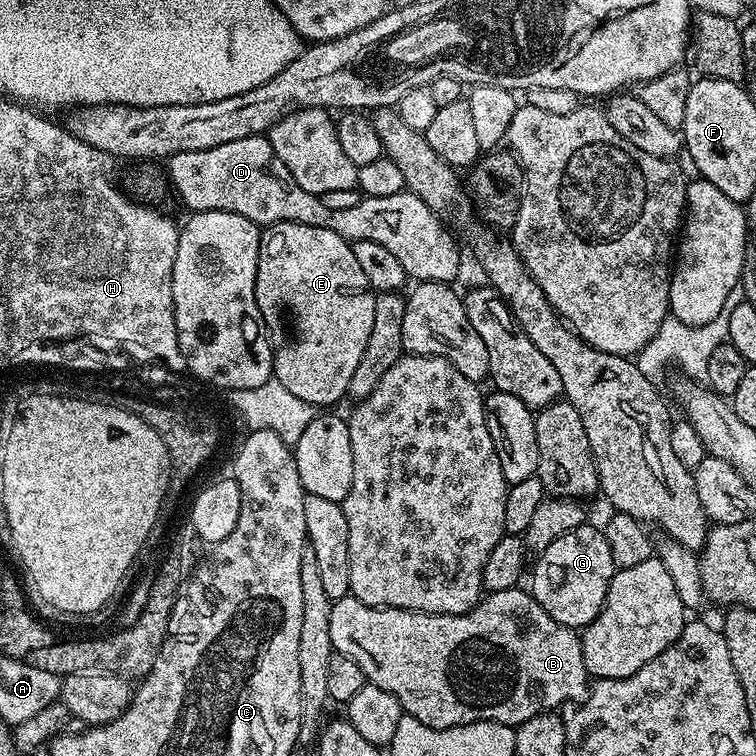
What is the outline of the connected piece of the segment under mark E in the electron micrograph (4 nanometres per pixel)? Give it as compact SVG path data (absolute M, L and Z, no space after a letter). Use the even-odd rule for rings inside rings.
M278 222L263 229L256 267L256 301L272 342L272 371L278 382L303 402L321 406L336 404L348 396L350 378L362 362L362 354L366 354L366 342L370 342L376 297L366 274L362 274L362 266L358 266L358 258L354 258L351 243L334 230L298 222Z

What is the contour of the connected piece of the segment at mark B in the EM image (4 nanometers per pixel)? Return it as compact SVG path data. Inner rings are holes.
M517 586L505 592L488 592L476 607L462 614L375 608L349 594L332 602L330 642L335 651L358 662L367 683L394 694L401 709L426 726L453 728L483 720L519 726L540 712L587 700L590 687L580 636L554 622L531 591L522 589Z

